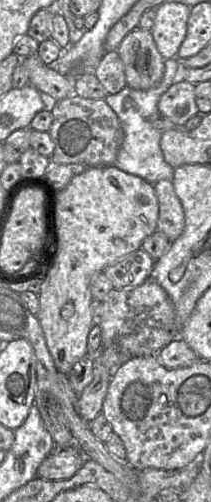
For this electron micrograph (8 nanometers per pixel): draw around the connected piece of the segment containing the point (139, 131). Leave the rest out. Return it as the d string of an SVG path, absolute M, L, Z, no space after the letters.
M176 57L165 59L163 78L156 87L136 90L126 85L118 93L105 97L105 102L116 113L124 130L124 140L113 165L129 174L139 176L151 184L160 180L173 182L174 168L164 160L160 149L162 132L151 125L148 117L159 113L157 107L159 98L179 78L180 71L181 63Z

